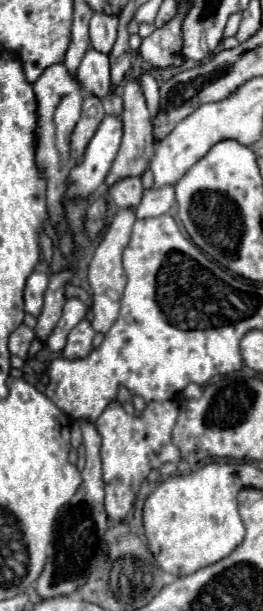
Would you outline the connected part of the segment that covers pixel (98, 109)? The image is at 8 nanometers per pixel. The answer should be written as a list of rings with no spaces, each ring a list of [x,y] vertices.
[[[86,96],[84,104],[82,104],[82,116],[72,132],[72,142],[70,142],[70,150],[72,150],[72,158],[76,162],[80,162],[86,144],[90,142],[90,138],[94,136],[98,124],[102,122],[102,118],[106,116],[104,112],[104,104],[98,96]]]

